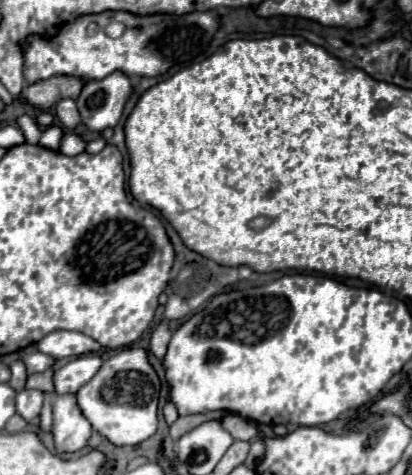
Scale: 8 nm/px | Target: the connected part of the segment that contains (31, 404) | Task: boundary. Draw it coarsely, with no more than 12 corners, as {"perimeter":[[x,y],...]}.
{"perimeter":[[24,389],[16,397],[16,411],[34,421],[42,409],[42,391]]}

